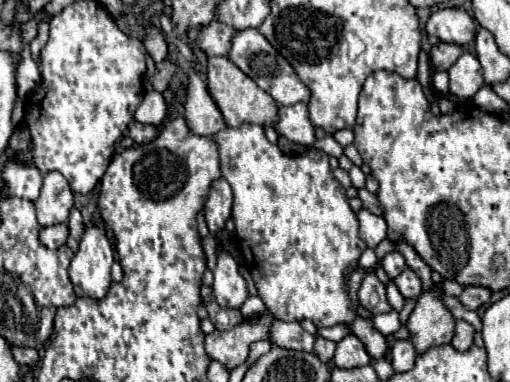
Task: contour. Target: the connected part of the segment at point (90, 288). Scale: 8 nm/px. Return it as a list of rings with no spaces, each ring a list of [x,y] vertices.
[[[100,224],[86,228],[80,242],[80,250],[74,254],[68,268],[68,276],[76,296],[102,300],[112,284],[112,262],[114,252],[106,230]]]

